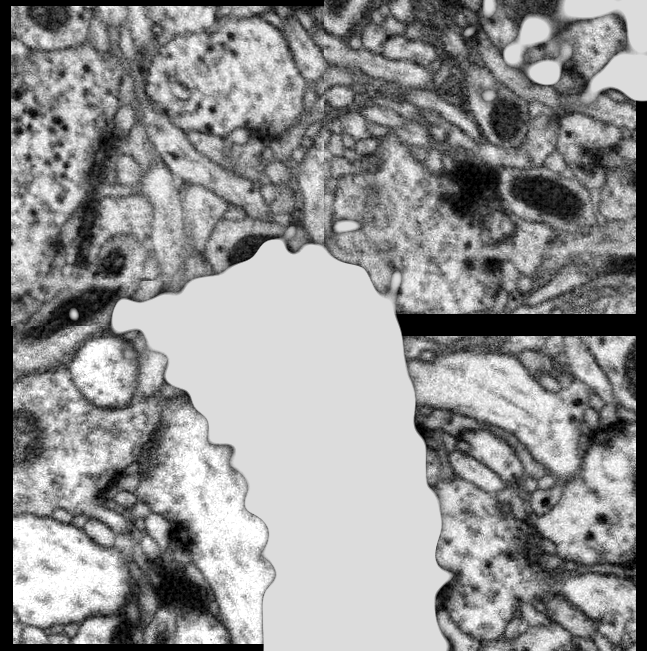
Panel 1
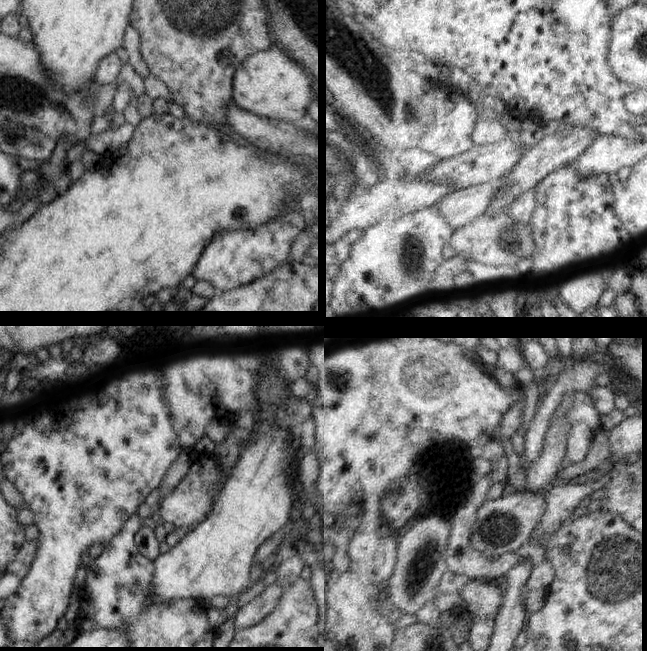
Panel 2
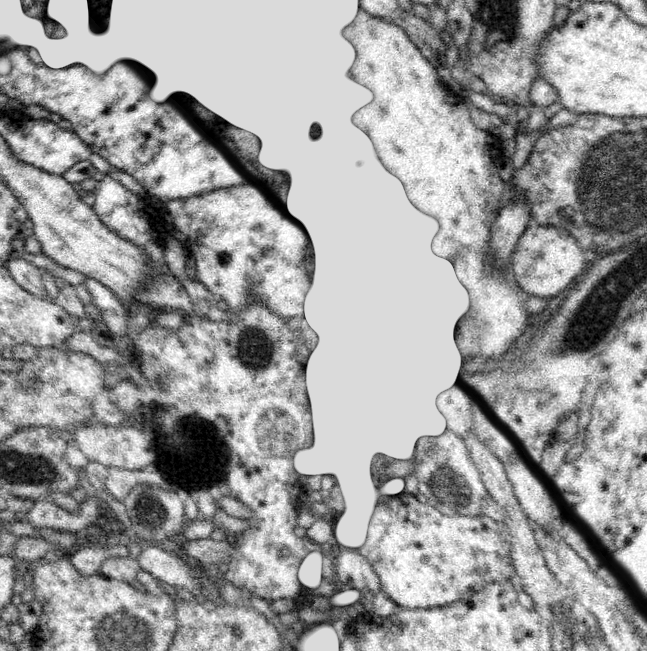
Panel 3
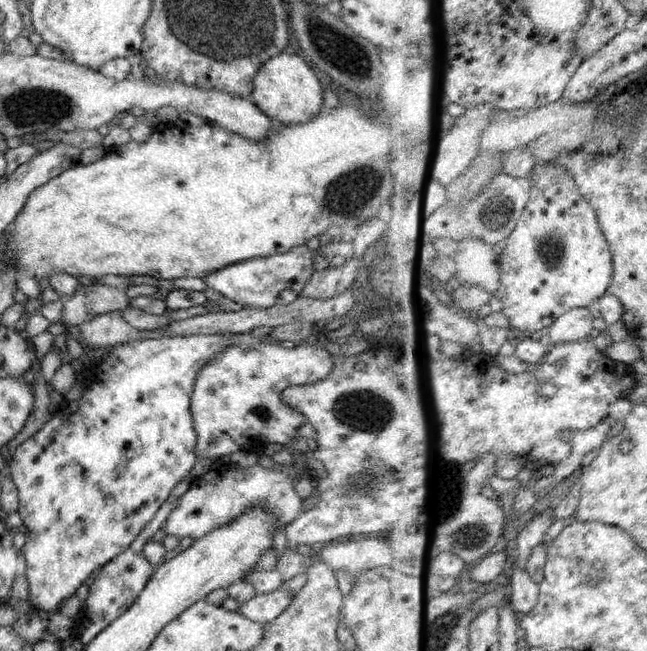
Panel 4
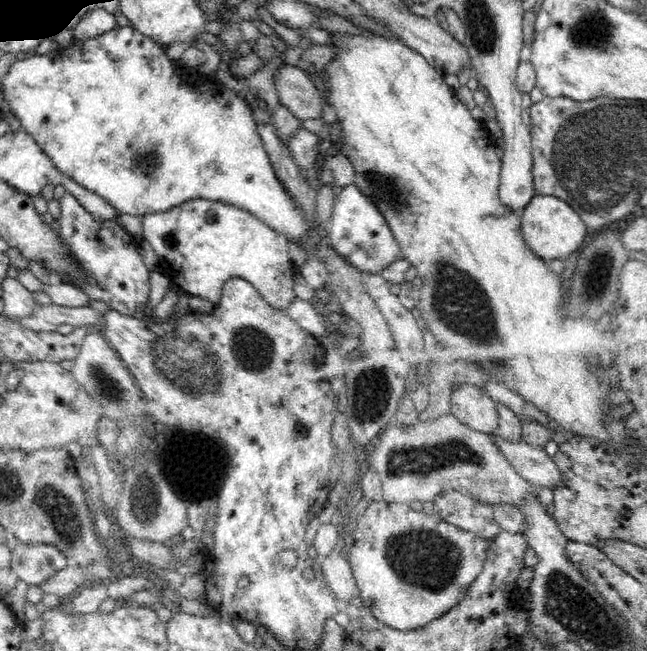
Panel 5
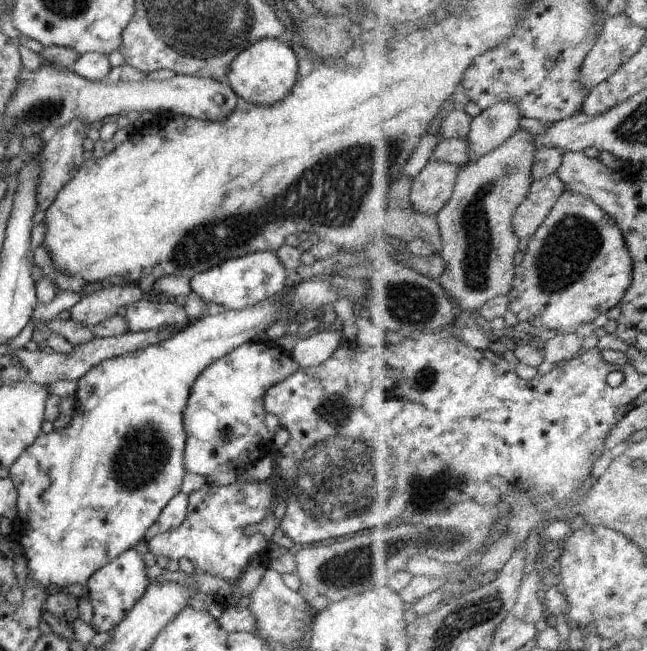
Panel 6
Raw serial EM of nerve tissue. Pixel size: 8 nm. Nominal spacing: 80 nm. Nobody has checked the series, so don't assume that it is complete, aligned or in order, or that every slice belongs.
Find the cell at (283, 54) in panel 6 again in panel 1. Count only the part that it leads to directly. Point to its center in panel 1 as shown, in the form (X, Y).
(104, 369)

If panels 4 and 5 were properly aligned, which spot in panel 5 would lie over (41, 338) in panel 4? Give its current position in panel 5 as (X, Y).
(237, 39)

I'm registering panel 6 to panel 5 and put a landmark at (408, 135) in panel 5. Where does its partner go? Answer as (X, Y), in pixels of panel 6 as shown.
(142, 216)

